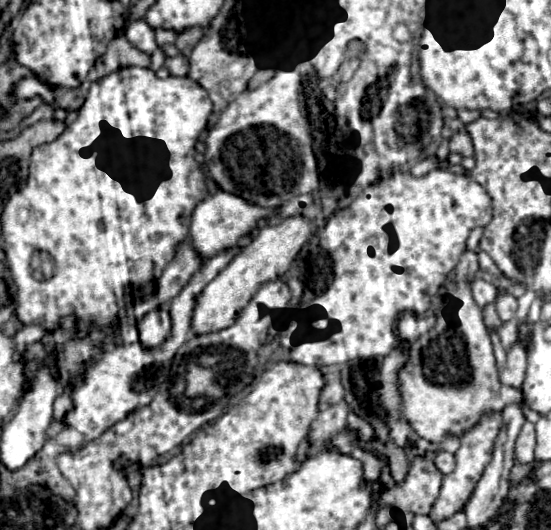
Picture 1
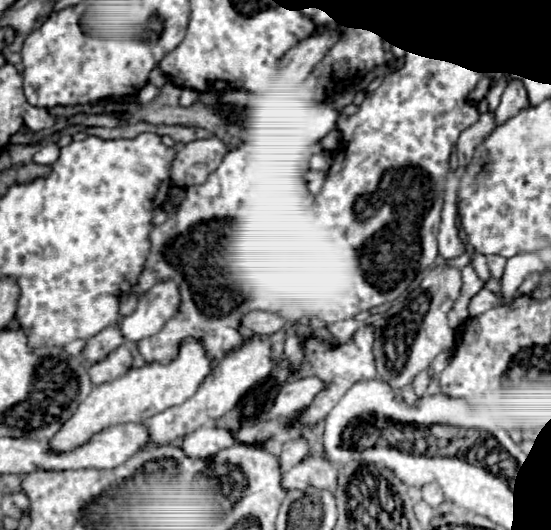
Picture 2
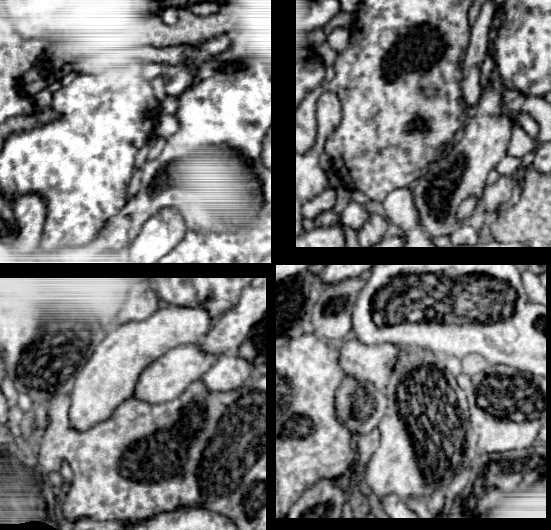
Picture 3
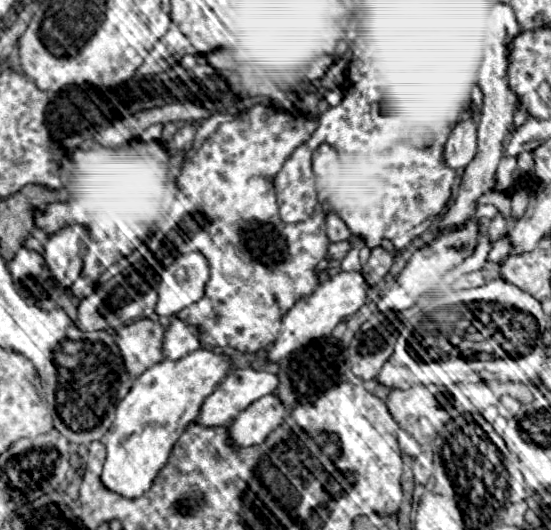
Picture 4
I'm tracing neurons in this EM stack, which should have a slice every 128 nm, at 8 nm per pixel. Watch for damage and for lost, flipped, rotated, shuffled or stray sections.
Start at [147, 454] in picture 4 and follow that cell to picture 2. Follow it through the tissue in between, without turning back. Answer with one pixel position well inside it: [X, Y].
[143, 392]

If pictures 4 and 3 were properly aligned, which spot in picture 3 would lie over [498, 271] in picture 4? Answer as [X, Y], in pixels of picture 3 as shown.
[495, 228]

